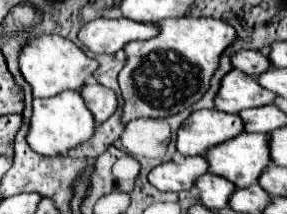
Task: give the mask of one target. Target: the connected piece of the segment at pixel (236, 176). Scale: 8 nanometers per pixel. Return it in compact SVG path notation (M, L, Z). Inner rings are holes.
M243 132L231 142L221 142L207 150L209 172L227 178L237 188L247 188L271 162L267 134Z

